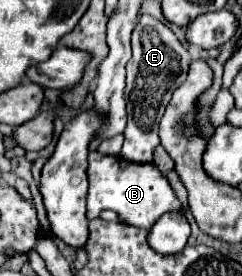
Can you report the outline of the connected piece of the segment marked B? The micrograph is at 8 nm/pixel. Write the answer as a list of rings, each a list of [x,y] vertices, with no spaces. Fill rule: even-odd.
[[[92,151],[88,157],[88,205],[86,205],[86,217],[96,219],[100,211],[112,209],[120,215],[122,223],[134,223],[138,227],[150,229],[160,215],[168,211],[180,211],[182,203],[172,191],[168,179],[160,173],[160,169],[154,163],[130,163],[122,157],[114,155],[102,155],[98,151]]]

